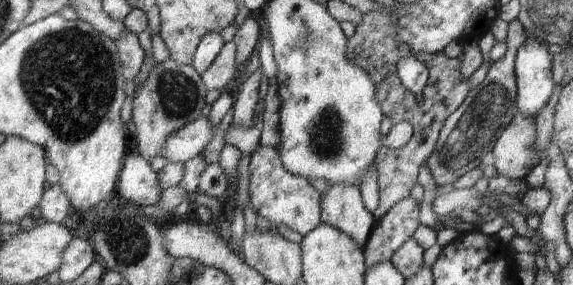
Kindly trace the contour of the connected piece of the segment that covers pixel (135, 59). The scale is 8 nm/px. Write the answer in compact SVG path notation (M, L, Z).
M126 30L114 40L114 43L122 64L124 79L125 81L132 81L144 63L145 53L138 42L138 36Z

